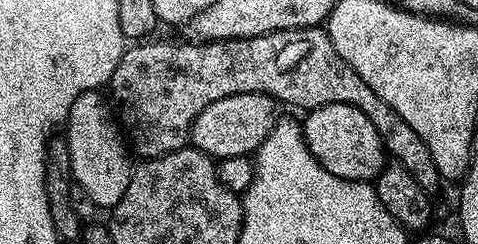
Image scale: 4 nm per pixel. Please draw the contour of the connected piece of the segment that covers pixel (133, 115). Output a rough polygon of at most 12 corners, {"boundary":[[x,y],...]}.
{"boundary":[[310,26],[131,44],[109,83],[140,159],[213,100],[349,104],[428,192],[425,140]]}

